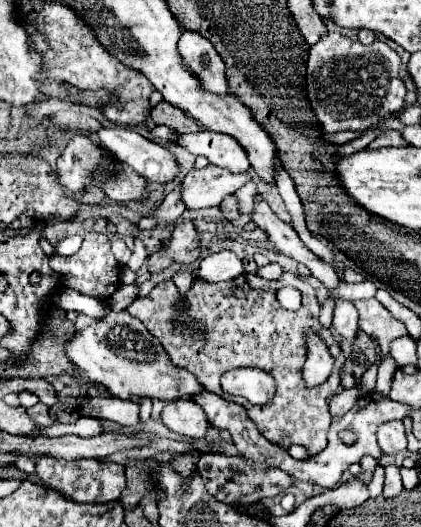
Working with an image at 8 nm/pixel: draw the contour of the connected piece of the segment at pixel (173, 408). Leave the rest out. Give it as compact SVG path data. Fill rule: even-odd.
M170 401L162 413L160 413L162 423L178 433L178 435L186 435L192 439L202 439L208 433L210 423L206 421L206 415L202 413L202 409L198 409L198 405L194 405L192 401Z

